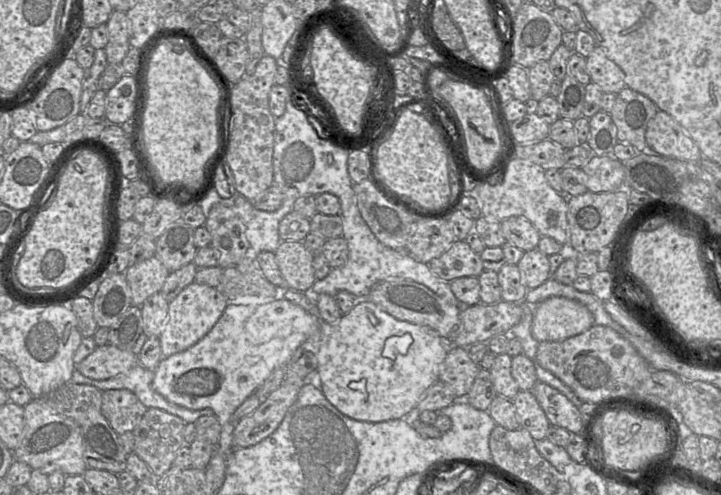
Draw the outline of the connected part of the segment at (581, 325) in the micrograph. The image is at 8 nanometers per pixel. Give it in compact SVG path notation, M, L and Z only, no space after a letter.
M554 296L532 307L532 335L538 342L563 341L595 325L589 309L572 299Z

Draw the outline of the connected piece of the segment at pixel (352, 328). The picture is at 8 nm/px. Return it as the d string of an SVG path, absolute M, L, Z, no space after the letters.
M358 299L356 305L349 313L342 315L341 318L334 324L321 322L321 345L318 353L317 373L321 380L321 391L327 400L343 415L358 421L365 422L382 422L393 419L411 419L414 416L418 420L418 415L415 415L415 408L425 393L425 391L436 381L439 380L443 362L448 352L449 343L445 341L436 331L404 322L396 319L375 303L368 299Z

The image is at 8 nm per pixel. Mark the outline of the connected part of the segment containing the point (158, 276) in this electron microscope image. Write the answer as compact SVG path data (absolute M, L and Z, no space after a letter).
M155 256L130 264L124 274L131 293L131 304L141 306L149 296L160 292L169 273Z

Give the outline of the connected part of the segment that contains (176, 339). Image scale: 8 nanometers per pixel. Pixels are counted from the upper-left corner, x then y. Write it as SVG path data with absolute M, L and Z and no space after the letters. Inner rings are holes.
M192 282L186 286L168 306L168 320L159 335L162 357L184 351L201 340L217 323L225 308L227 298L219 290L205 284Z

